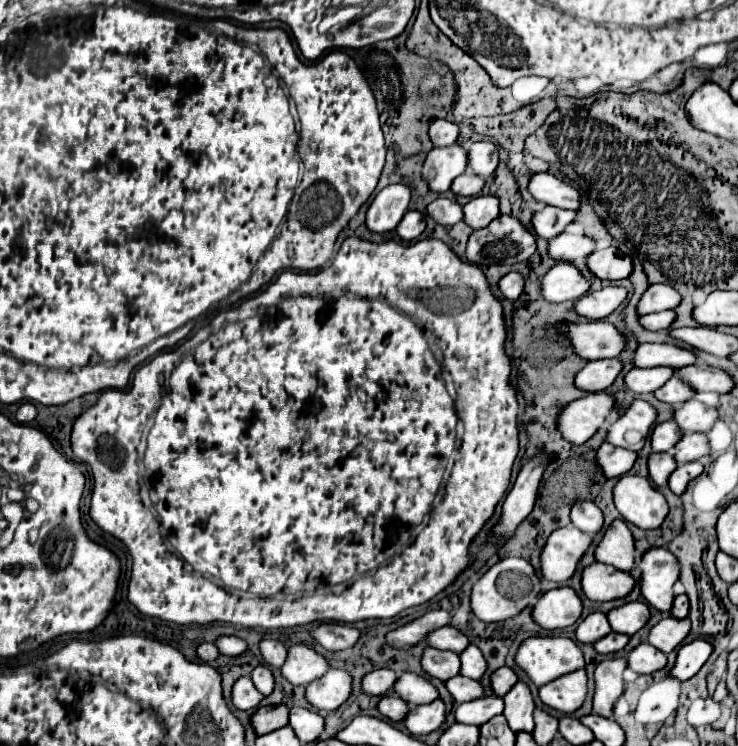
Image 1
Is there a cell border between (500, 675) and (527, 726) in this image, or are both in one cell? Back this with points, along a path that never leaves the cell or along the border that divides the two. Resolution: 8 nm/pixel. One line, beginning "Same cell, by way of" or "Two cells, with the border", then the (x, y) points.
Two cells, with the border (503, 697), (519, 682)

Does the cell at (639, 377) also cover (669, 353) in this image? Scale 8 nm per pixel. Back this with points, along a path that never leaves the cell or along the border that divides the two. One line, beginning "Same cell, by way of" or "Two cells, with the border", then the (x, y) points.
Two cells, with the border (635, 367), (651, 368), (663, 366), (675, 369)

